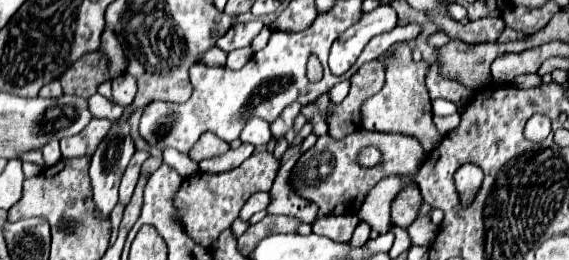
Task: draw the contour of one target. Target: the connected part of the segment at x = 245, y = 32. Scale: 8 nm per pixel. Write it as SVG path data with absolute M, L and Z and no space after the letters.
M250 20L246 24L234 24L222 38L218 38L216 46L224 52L232 52L236 48L244 48L250 46L250 42L254 40L254 36L262 30L262 22L260 20Z

